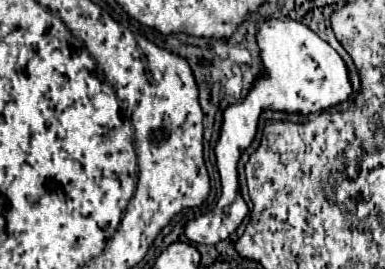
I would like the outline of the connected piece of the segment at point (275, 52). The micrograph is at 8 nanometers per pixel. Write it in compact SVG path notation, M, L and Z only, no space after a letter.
M271 18L261 24L261 30L257 34L257 44L261 48L261 60L267 74L255 82L255 86L251 88L251 92L245 96L243 102L231 104L223 112L221 136L215 146L223 192L215 212L203 214L185 226L185 236L195 244L217 244L229 238L229 234L233 234L247 216L249 208L239 192L237 162L241 158L241 152L249 148L249 144L253 142L257 134L259 116L263 110L275 110L287 114L313 114L345 102L353 92L349 70L343 58L305 24Z

